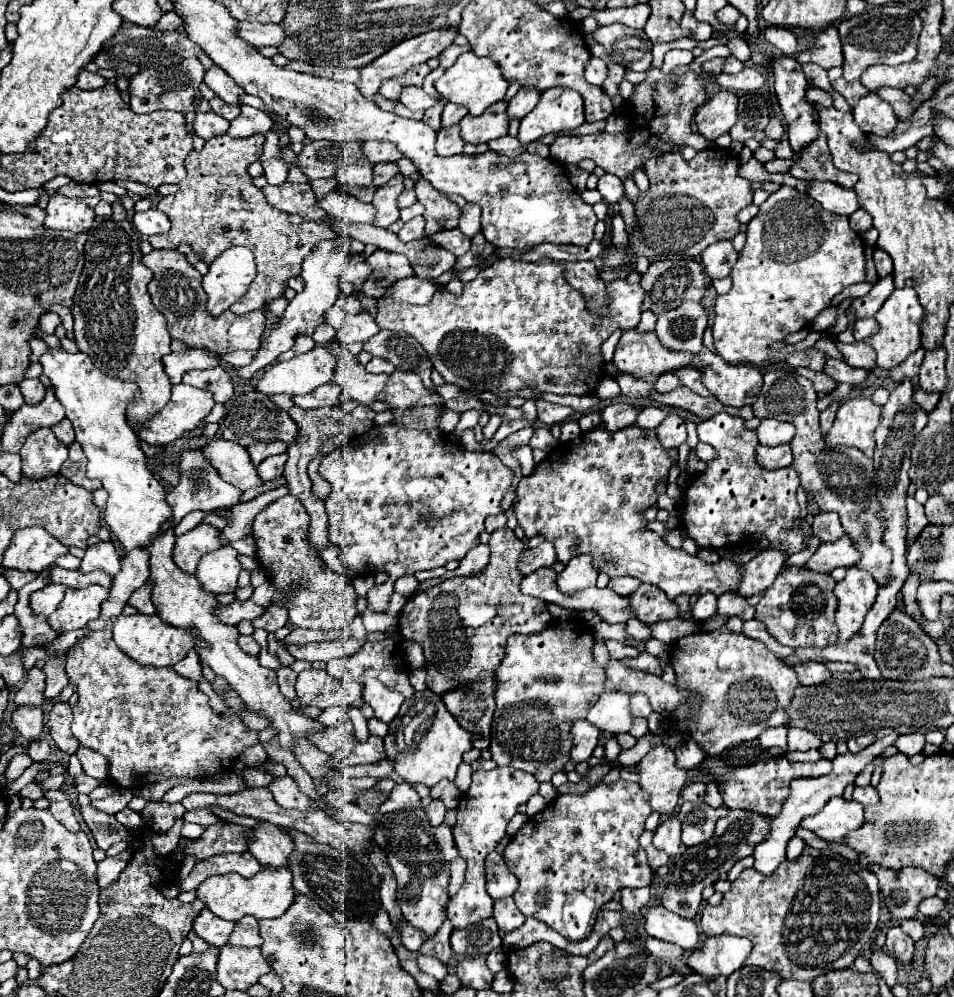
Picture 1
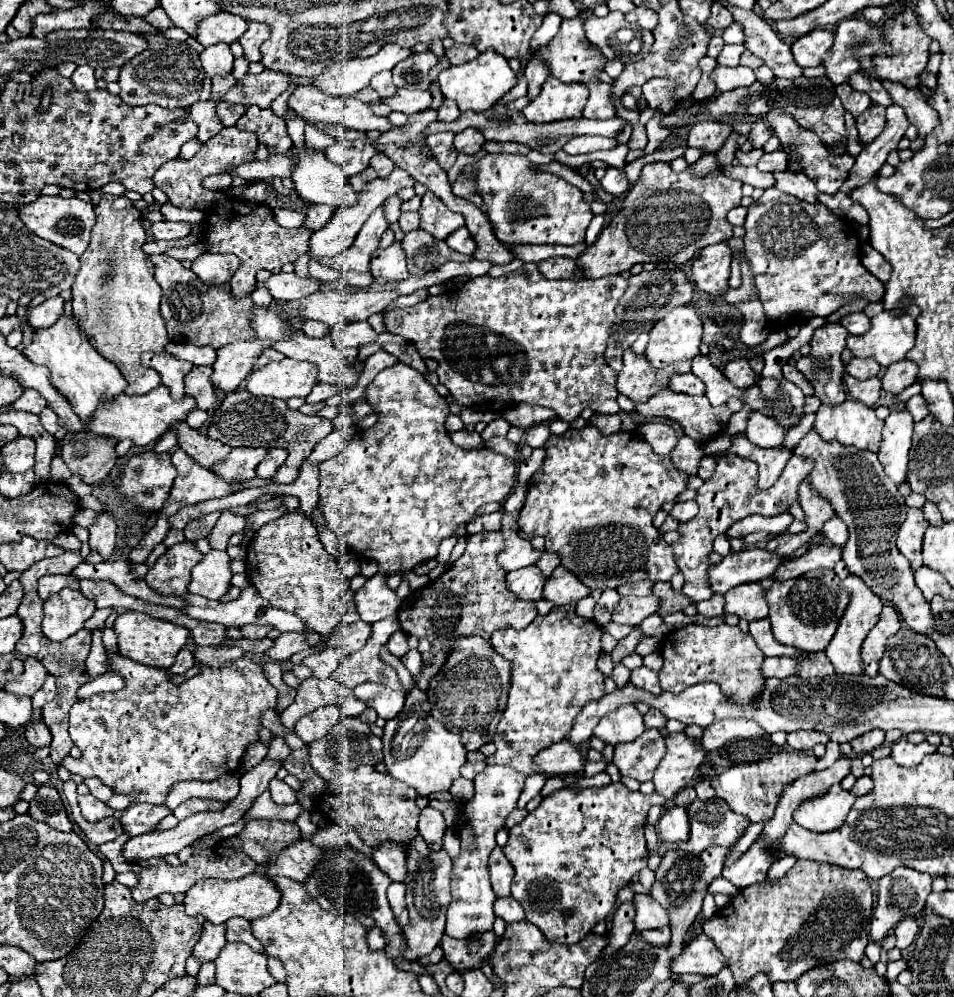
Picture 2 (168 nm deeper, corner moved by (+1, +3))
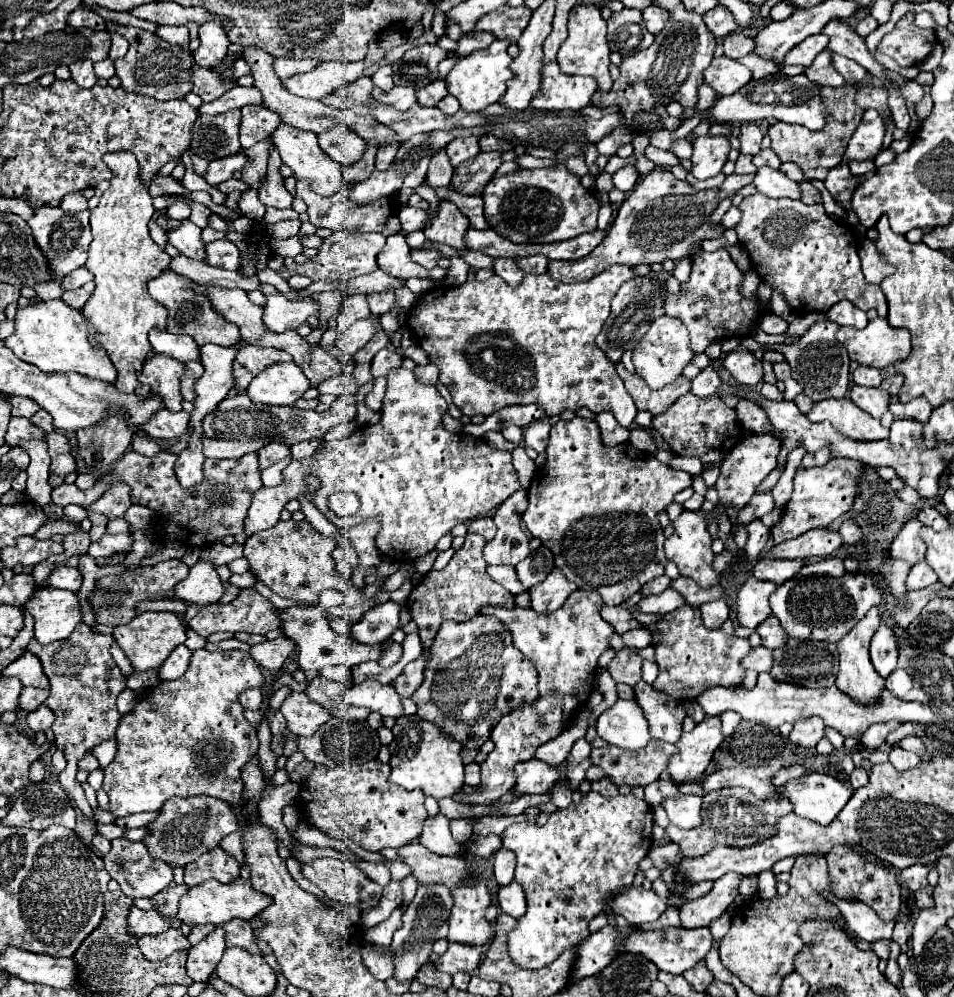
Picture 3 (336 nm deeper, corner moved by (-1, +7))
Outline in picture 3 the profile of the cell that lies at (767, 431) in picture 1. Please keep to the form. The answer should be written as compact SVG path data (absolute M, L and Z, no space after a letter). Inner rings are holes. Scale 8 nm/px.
M739 401L735 411L737 411L737 419L743 429L747 429L755 435L765 433L763 427L767 423L767 415L763 413L763 409L759 409L759 405L755 405L753 401Z

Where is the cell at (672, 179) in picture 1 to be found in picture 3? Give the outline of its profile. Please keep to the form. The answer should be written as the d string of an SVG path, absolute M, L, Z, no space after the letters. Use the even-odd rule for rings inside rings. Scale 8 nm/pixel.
M655 167L649 175L641 177L635 189L627 195L601 245L577 261L551 261L551 269L547 273L563 283L575 283L587 281L617 263L631 267L639 263L649 265L665 259L679 261L689 257L693 245L699 245L705 239L719 239L725 233L721 223L711 223L711 215L719 205L717 195L719 189L697 191L689 185L689 181L675 179L669 169Z

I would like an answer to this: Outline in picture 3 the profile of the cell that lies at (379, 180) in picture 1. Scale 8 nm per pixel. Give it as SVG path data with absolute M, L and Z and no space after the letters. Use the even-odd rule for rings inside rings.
M387 145L387 147L379 149L379 151L377 151L375 169L377 169L377 171L385 171L385 169L391 165L391 161L393 161L393 157L395 157L397 149L399 149L399 145Z

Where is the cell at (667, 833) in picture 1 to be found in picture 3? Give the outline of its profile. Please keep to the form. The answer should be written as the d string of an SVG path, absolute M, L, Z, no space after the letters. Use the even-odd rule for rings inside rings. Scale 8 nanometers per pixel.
M683 795L679 799L667 799L663 801L663 807L669 815L671 825L677 825L681 829L693 829L701 825L701 797L697 795Z

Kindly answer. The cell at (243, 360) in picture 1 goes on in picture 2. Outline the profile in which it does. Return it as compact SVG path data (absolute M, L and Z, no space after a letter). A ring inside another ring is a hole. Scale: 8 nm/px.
M169 343L165 347L165 353L169 353L171 357L189 361L193 365L213 365L213 361L215 361L215 349L213 347L201 347L201 345Z

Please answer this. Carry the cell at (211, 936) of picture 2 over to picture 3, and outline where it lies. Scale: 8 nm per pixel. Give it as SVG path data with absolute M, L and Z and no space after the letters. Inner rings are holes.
M217 927L211 931L201 943L189 949L187 957L187 973L193 981L207 981L211 973L215 971L217 963L221 961L221 955L225 951L225 937L223 927Z

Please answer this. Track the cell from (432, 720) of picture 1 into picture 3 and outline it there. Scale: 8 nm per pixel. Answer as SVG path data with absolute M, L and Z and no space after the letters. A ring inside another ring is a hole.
M403 715L397 719L393 731L393 741L389 743L391 751L391 775L389 779L405 789L423 789L425 795L435 799L453 797L455 791L463 785L463 745L453 737L445 737L441 729L433 723L419 719L419 715Z

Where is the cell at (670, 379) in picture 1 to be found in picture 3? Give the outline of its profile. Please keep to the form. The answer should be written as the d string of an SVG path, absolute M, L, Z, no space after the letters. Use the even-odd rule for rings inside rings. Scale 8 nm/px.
M711 367L711 369L703 369L693 381L691 381L691 393L697 395L697 397L711 397L717 393L717 387L719 387L719 375L717 371Z

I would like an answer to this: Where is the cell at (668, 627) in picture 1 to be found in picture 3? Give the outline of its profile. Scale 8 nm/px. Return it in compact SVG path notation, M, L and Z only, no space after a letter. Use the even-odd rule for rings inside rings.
M623 647L615 659L609 663L609 673L617 683L627 683L627 685L635 685L641 679L641 663L643 659L639 657L639 653L631 647Z

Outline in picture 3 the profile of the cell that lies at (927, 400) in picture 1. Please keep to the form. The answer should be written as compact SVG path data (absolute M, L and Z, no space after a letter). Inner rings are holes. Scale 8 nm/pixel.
M917 397L915 401L909 401L909 403L893 403L891 405L891 413L895 417L903 417L903 419L915 419L915 421L921 421L921 423L927 423L929 415L931 415L931 405L927 399L923 397Z

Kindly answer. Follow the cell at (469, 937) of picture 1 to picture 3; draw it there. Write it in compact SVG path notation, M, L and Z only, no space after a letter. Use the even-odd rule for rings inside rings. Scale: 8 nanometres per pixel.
M449 943L449 949L443 957L439 957L439 961L435 963L435 967L439 971L445 973L471 973L479 967L481 961L481 953L483 947L481 945L461 945L461 943Z

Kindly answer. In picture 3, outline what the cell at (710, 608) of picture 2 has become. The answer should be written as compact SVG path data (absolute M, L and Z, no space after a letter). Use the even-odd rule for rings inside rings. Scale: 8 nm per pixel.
M723 599L703 603L699 609L701 609L703 623L707 627L721 627L723 621L729 617L729 607L727 607L727 603Z

